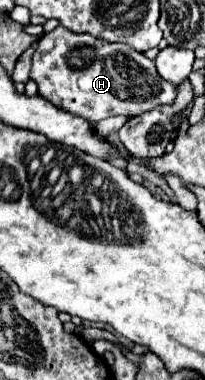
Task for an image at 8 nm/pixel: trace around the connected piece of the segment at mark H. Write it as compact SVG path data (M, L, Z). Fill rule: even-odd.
M55 27L51 33L43 35L43 39L39 41L35 55L33 55L31 79L37 83L39 95L45 97L49 103L53 103L57 109L75 113L91 123L107 119L111 115L135 117L159 105L173 105L177 97L177 85L165 81L157 73L155 61L147 59L143 53L123 43L107 43L93 35L75 35L67 31L65 27Z

